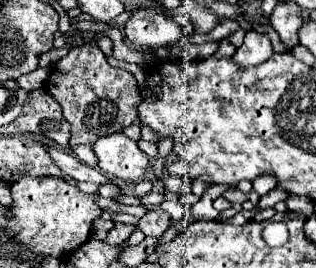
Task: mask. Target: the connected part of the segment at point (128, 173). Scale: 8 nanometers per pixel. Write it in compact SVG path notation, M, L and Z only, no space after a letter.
M124 133L100 137L92 145L92 151L98 159L98 167L108 177L118 177L136 183L146 173L148 157L138 149L136 141L128 139Z

